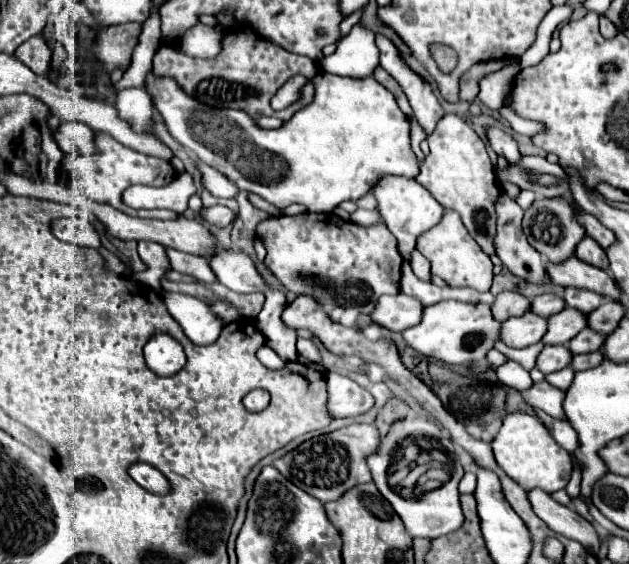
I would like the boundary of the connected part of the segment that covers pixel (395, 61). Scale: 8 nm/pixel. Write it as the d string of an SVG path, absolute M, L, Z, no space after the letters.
M376 37L376 45L382 55L382 67L400 83L404 89L410 105L412 105L412 119L418 121L418 125L424 129L426 137L430 137L438 125L438 121L444 117L444 111L432 91L432 87L420 79L416 73L412 73L406 63L398 57L398 49L384 37Z

